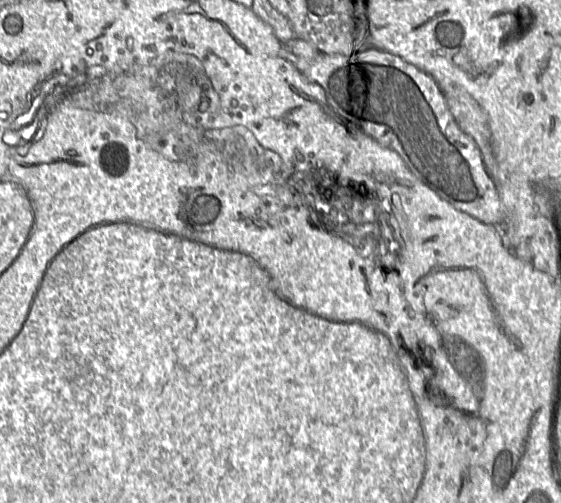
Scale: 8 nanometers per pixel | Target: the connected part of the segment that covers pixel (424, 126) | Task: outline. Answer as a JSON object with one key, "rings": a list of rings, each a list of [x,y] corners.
{"rings":[[[376,52],[376,53],[354,53],[354,54],[317,54],[315,59],[301,70],[304,75],[310,81],[318,84],[325,93],[325,98],[328,106],[344,121],[354,123],[376,142],[385,148],[389,148],[396,152],[405,162],[410,171],[425,185],[432,189],[440,198],[446,200],[454,208],[462,211],[478,221],[499,226],[502,224],[504,210],[499,198],[497,188],[493,180],[489,177],[486,168],[483,163],[481,152],[474,141],[469,135],[461,130],[457,122],[455,121],[452,113],[449,110],[444,94],[440,90],[435,79],[424,71],[418,69],[416,66],[407,63],[398,55],[392,52]]]}

